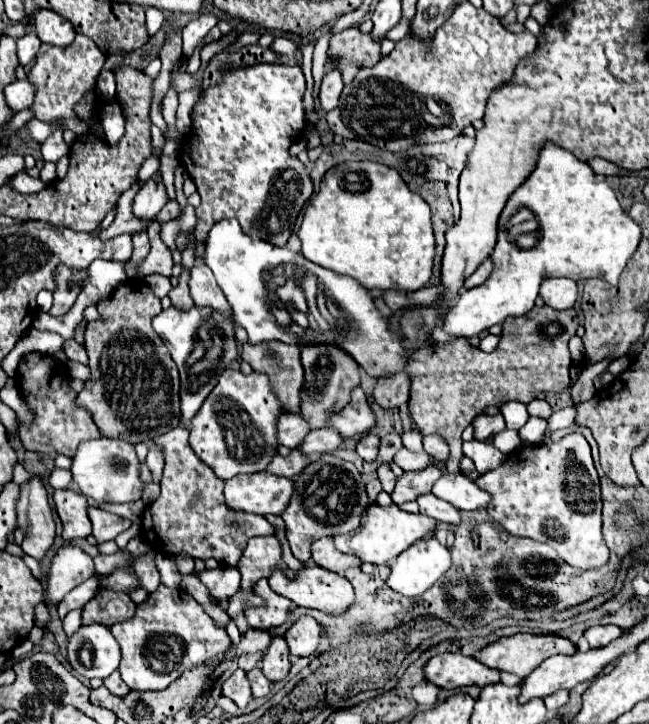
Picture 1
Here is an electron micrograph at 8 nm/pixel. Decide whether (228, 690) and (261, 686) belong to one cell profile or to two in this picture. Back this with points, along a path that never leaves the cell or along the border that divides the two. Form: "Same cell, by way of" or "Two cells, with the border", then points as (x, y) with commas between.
Two cells, with the border (246, 673), (252, 688), (252, 698)

